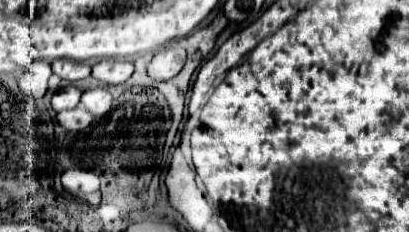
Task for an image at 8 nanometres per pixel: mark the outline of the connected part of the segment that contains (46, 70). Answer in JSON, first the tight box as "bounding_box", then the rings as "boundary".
{"bounding_box":[19,61,51,99],"boundary":[[[35,61],[19,79],[19,87],[25,95],[33,99],[41,99],[47,91],[49,77],[51,77],[51,65],[47,61]]]}

